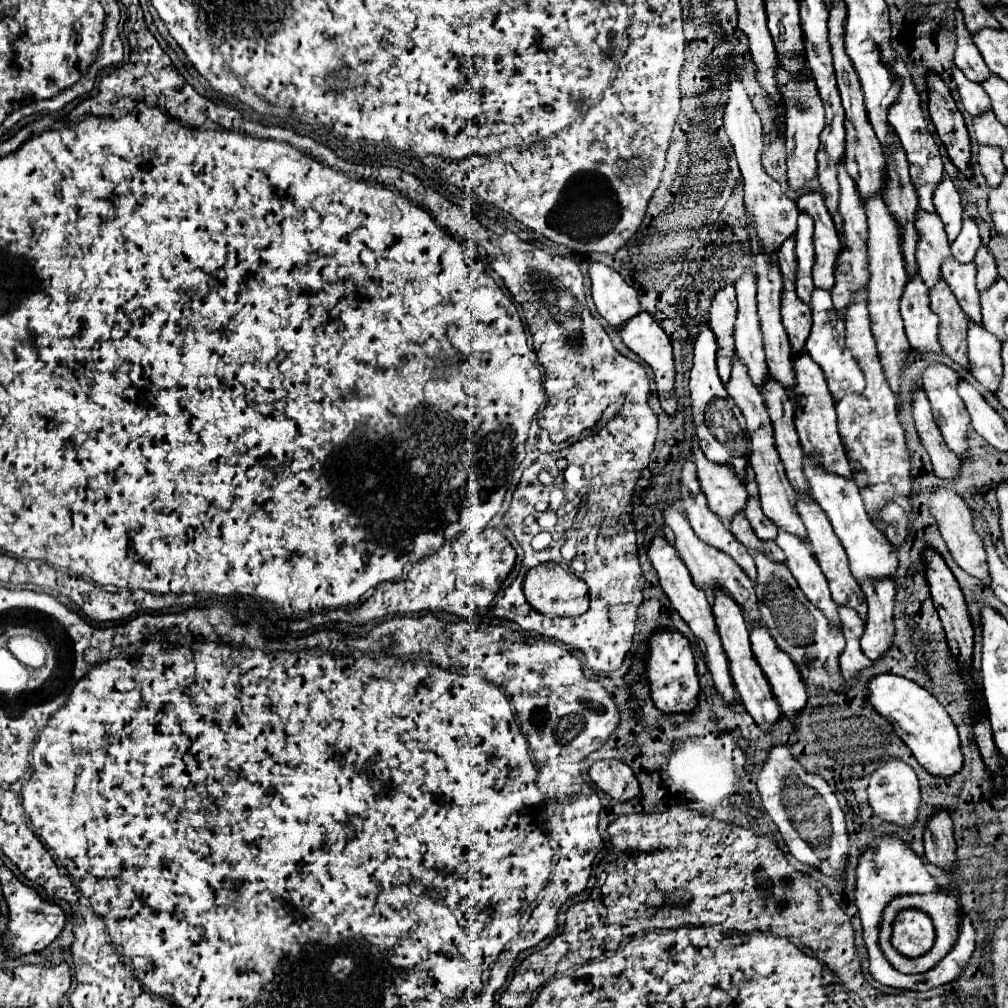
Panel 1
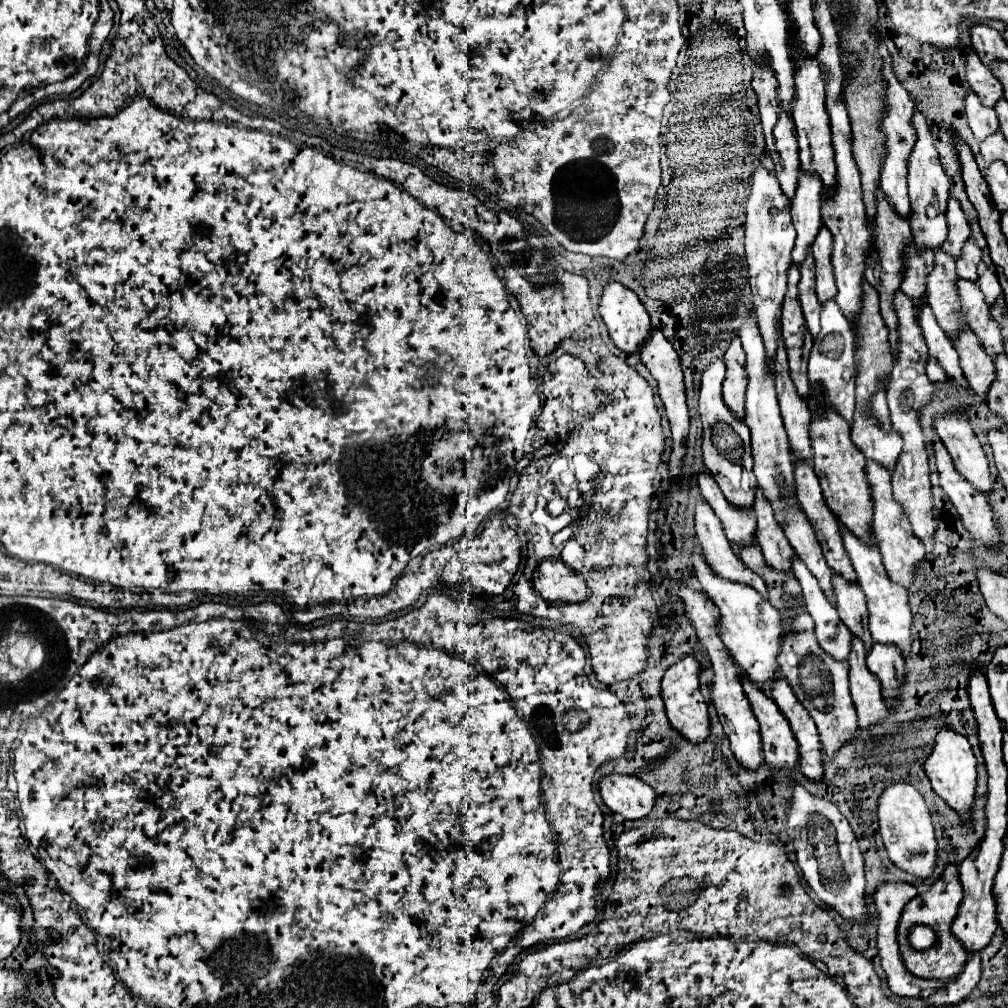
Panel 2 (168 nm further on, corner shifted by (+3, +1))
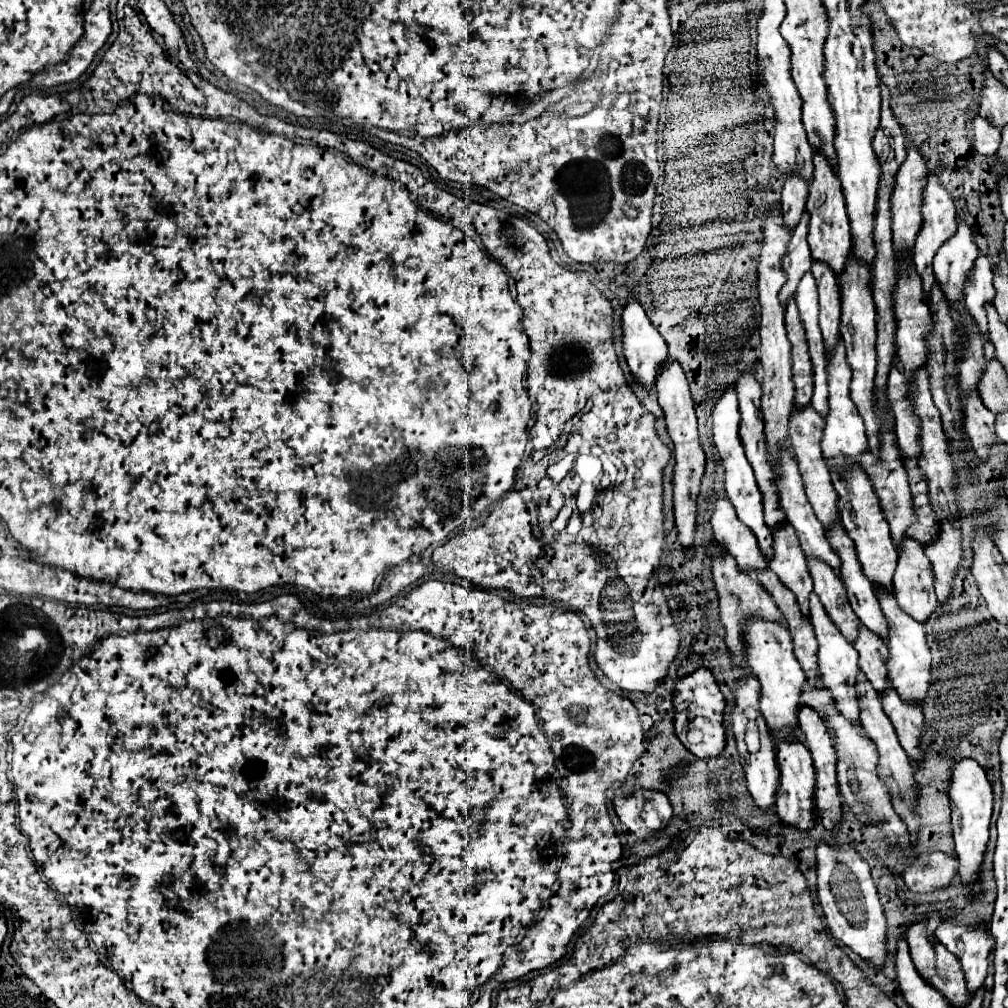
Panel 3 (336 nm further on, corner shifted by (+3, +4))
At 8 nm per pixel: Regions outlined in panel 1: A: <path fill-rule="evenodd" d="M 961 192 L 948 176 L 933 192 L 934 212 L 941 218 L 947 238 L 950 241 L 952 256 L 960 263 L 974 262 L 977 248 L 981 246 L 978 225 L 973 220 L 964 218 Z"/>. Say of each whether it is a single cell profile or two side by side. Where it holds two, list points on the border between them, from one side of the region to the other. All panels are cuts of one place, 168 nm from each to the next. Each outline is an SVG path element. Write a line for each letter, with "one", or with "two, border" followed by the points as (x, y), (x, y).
A: two, border (964, 218), (961, 221), (958, 234), (950, 242)

